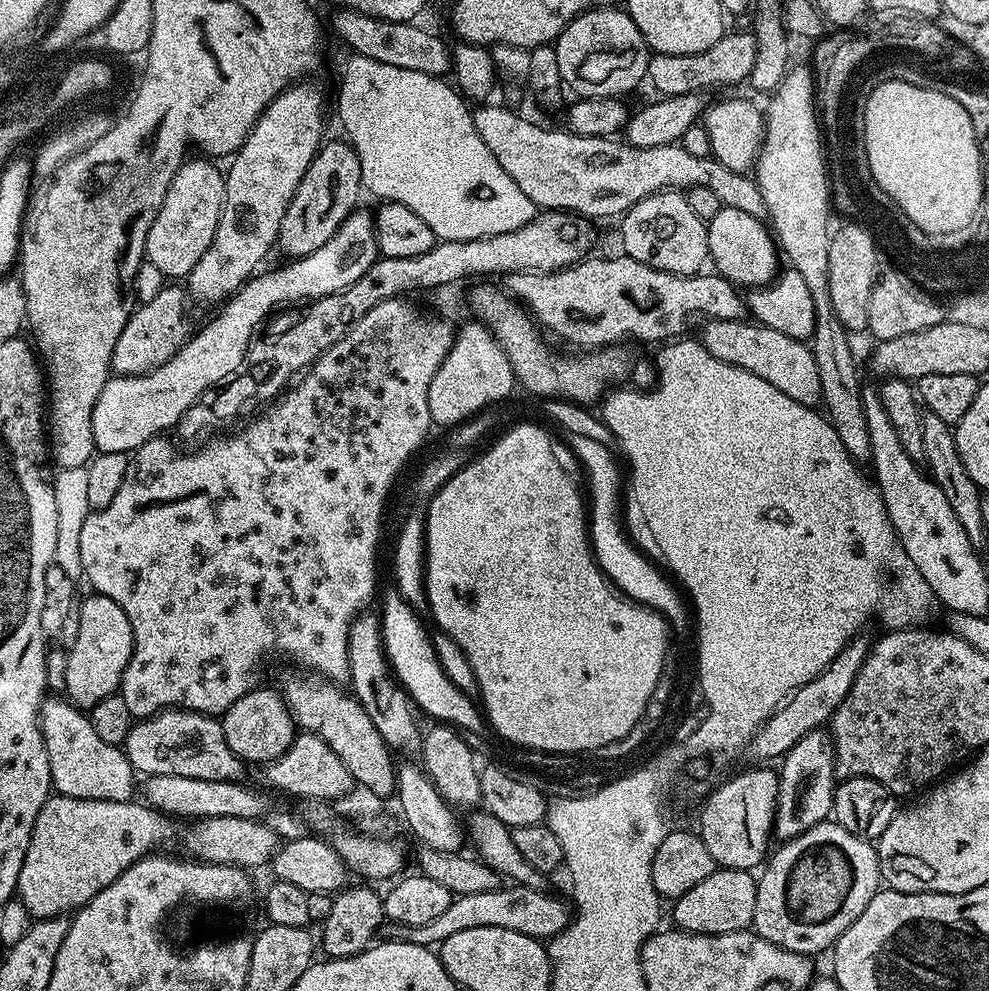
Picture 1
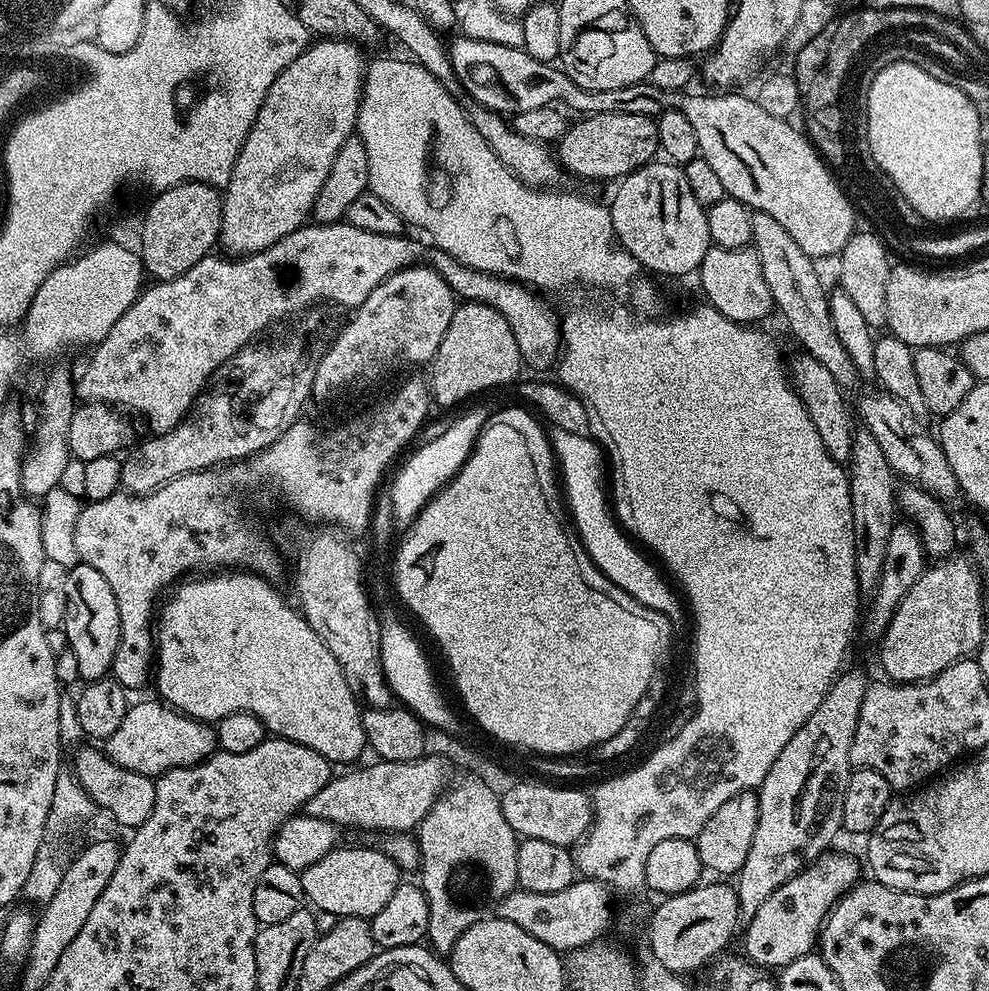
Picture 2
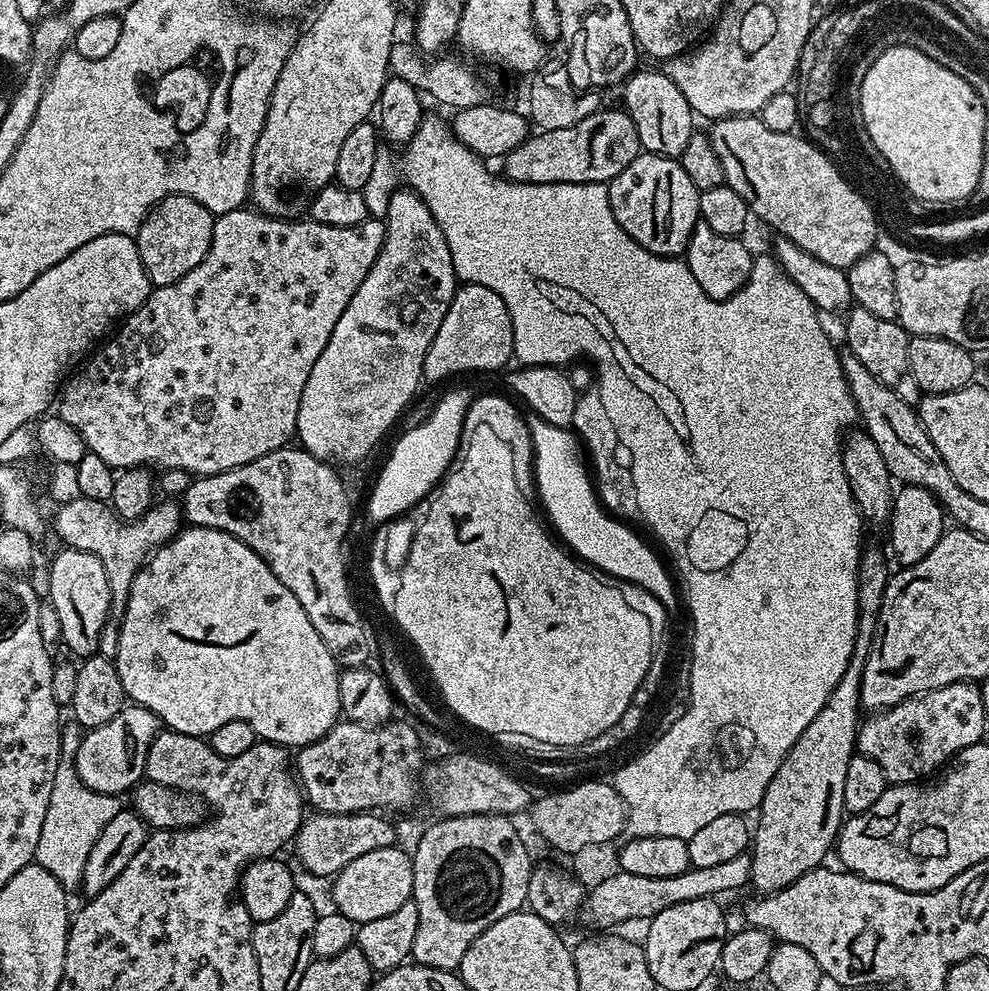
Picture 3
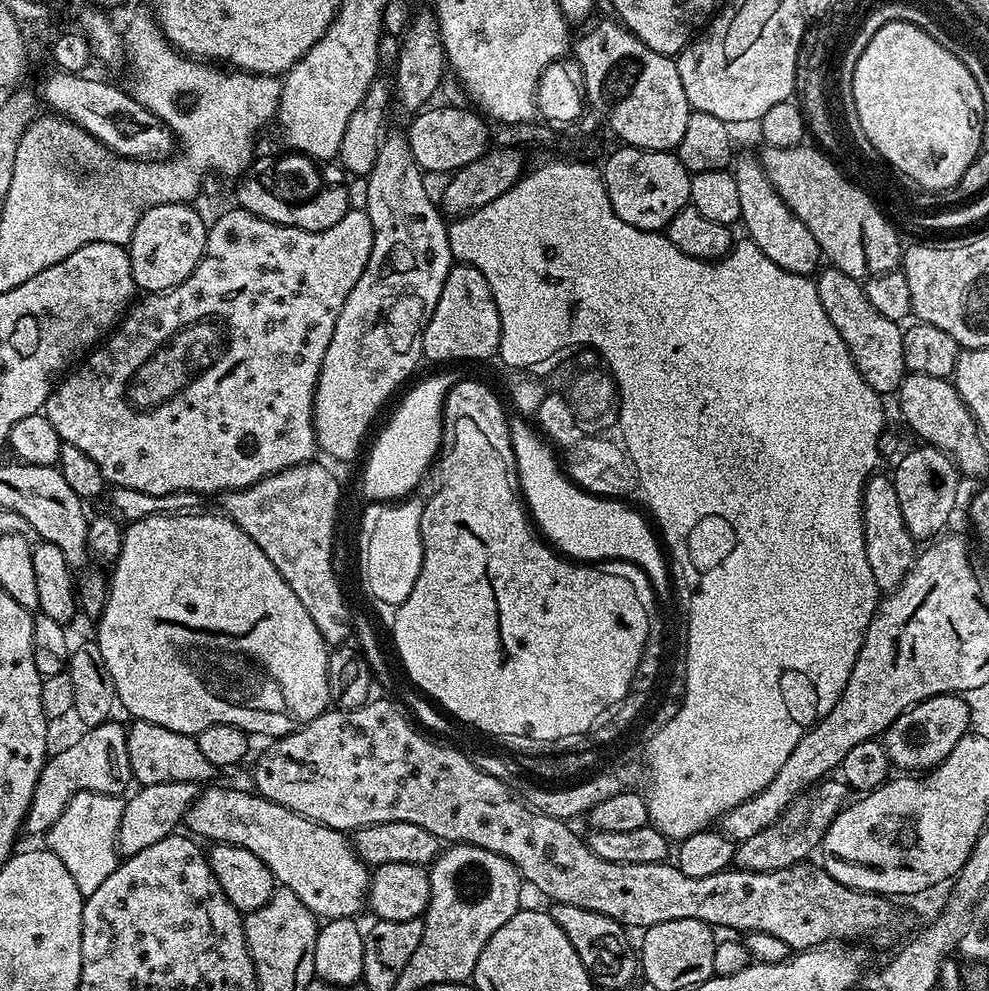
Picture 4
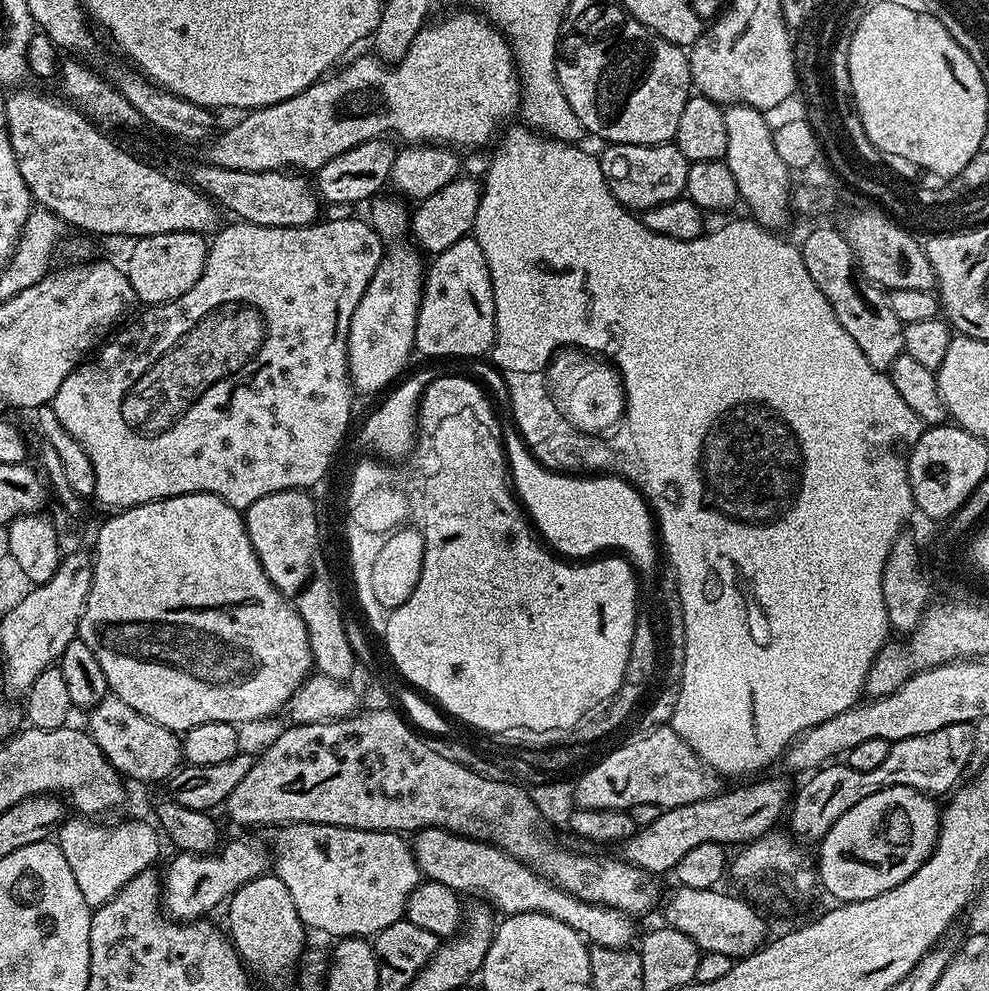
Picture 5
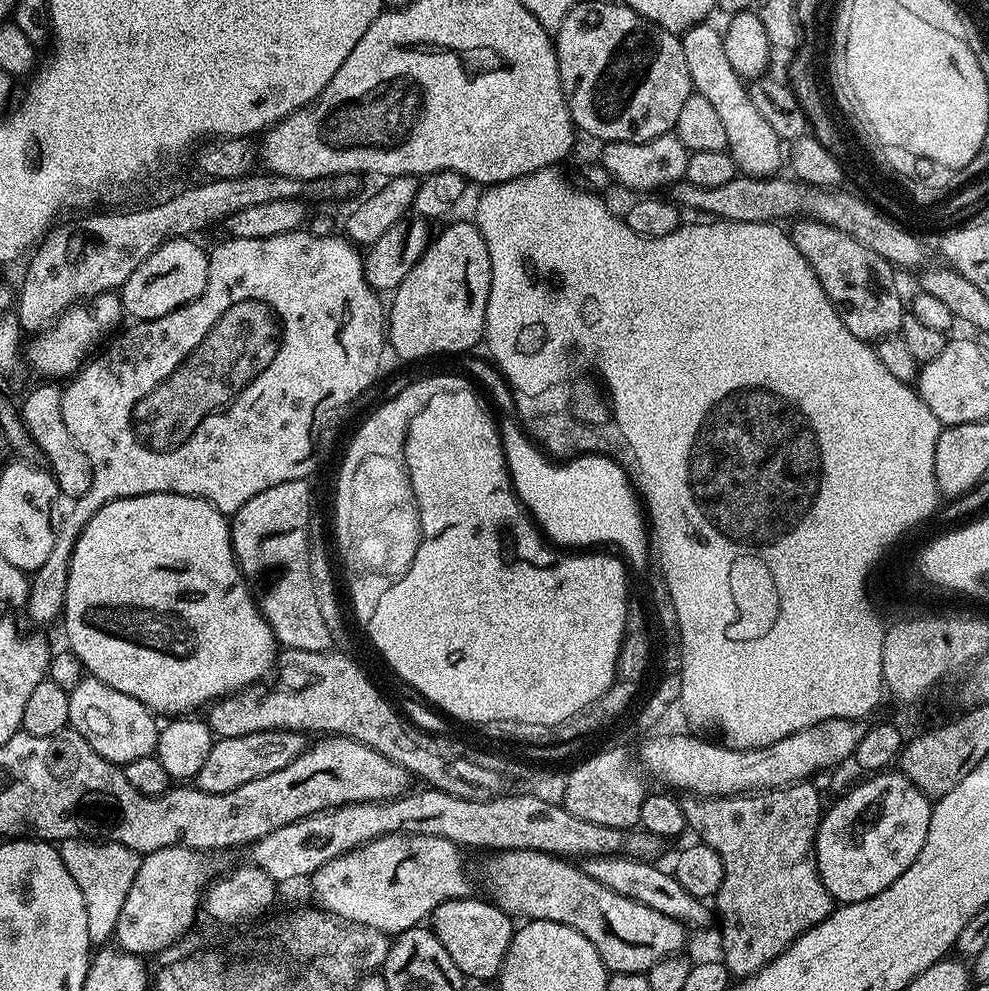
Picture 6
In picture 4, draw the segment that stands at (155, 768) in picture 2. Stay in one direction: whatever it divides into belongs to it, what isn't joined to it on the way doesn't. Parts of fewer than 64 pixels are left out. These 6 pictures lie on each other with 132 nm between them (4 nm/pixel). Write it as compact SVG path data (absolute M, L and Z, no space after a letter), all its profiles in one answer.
M105 722L85 727L83 729L84 733L73 744L66 745L57 756L55 753L49 755L48 759L45 760L42 774L38 774L38 786L34 786L34 798L30 802L28 813L24 819L23 831L25 833L29 832L30 835L36 836L36 838L43 837L50 826L58 820L58 814L62 814L62 810L66 808L70 798L74 798L74 794L79 792L97 792L98 794L120 796L129 791L128 784L131 785L133 783L133 778L130 762L128 761L128 751L126 750L128 734L123 723L121 725L112 723Z

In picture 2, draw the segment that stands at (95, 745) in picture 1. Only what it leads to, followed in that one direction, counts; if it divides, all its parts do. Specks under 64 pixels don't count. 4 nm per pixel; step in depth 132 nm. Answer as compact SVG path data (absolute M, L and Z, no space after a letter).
M77 747L74 752L76 755L74 775L82 786L82 790L86 790L86 794L99 811L101 808L102 811L109 812L122 827L128 828L127 830L140 828L142 822L146 822L146 818L150 818L150 810L154 810L155 779L118 766L108 757L107 751L100 749L99 752L96 749L99 747L84 747Z

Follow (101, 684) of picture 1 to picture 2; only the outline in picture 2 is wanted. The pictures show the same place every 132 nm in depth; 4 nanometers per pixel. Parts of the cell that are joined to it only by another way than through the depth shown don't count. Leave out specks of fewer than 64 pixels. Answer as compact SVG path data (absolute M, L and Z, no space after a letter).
M86 563L67 569L62 585L64 594L64 636L66 647L78 658L80 680L103 680L111 673L114 654L120 641L120 615L110 582Z

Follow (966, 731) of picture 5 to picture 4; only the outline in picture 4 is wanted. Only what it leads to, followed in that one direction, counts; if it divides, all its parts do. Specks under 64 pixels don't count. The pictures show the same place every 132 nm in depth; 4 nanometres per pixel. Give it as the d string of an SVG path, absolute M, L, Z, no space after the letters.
M825 778L801 791L796 801L774 823L766 826L766 830L758 830L754 838L746 838L736 844L735 867L747 872L773 872L805 863L811 857L808 855L819 849L830 822L834 822L849 800L850 789L839 778Z

